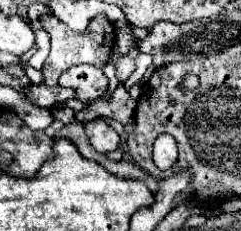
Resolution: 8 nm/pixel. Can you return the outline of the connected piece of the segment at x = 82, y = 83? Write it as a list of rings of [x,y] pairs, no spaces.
[[[85,64],[70,67],[62,73],[60,85],[76,89],[80,101],[94,101],[106,93],[108,79],[102,69]]]

